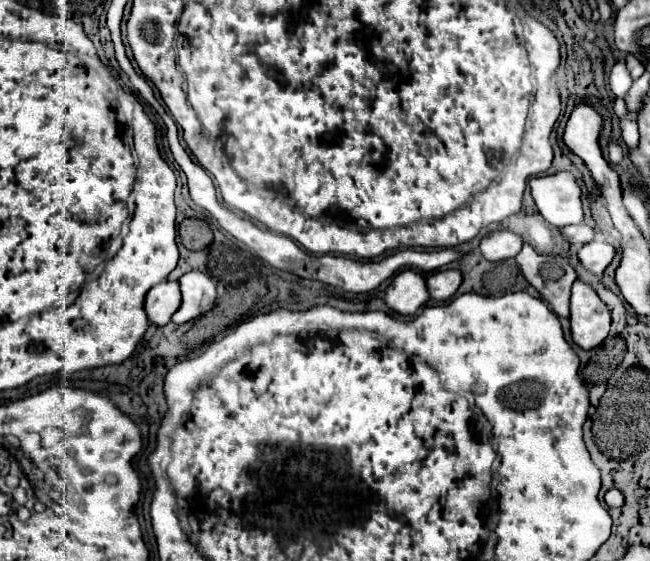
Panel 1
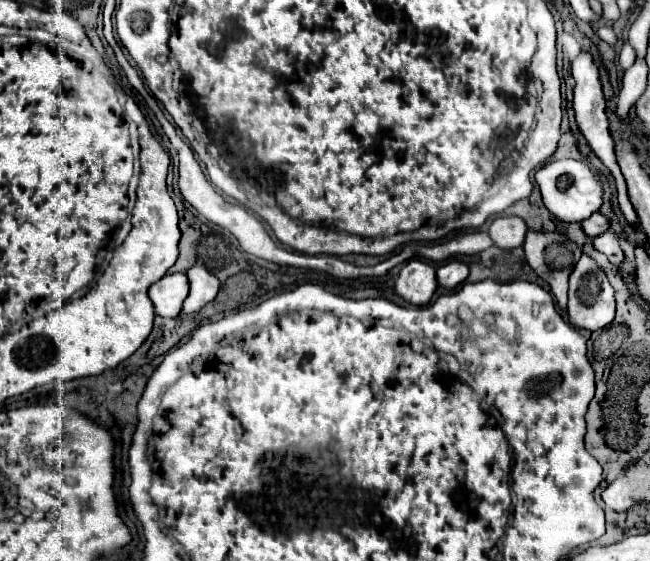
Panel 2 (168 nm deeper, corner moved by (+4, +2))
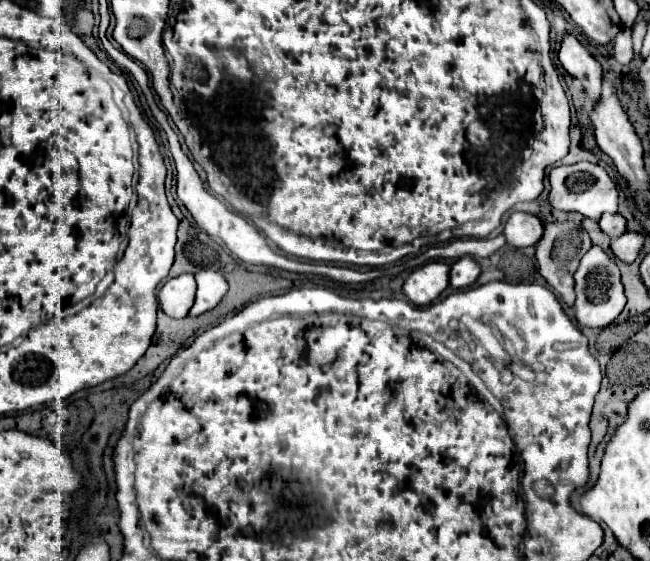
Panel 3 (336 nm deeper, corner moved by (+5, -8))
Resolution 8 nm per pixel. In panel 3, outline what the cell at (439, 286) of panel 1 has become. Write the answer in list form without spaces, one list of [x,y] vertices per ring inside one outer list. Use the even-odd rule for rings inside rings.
[[[468,256],[464,260],[456,260],[450,268],[450,288],[454,290],[470,288],[478,276],[480,276],[480,266],[474,260],[468,260]]]

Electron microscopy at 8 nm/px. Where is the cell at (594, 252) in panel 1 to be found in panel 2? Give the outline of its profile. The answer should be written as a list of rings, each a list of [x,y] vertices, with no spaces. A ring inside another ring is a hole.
[[[605,232],[605,234],[597,236],[597,238],[593,238],[593,242],[595,242],[595,248],[609,258],[611,264],[621,264],[623,262],[625,256],[623,256],[623,250],[619,246],[619,236],[617,234]]]

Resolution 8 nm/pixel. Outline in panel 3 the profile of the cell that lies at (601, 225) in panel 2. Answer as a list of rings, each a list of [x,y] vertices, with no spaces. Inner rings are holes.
[[[604,214],[600,220],[598,220],[598,226],[604,234],[608,234],[610,238],[616,238],[620,234],[626,232],[626,220],[620,216],[620,214]]]

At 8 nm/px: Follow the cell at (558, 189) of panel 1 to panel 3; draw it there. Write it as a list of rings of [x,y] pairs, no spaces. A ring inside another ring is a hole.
[[[578,162],[572,166],[556,166],[550,172],[550,194],[548,202],[552,208],[562,212],[578,212],[588,220],[598,220],[602,214],[614,214],[618,208],[618,190],[616,182],[608,176],[608,172],[590,162]]]

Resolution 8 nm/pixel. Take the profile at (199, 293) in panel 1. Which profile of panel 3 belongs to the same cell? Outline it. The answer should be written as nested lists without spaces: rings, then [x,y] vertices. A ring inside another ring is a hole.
[[[204,268],[194,278],[198,284],[198,290],[196,290],[196,302],[190,308],[188,316],[200,316],[200,314],[212,310],[222,300],[222,296],[228,292],[228,284],[226,284],[224,276],[216,270]]]

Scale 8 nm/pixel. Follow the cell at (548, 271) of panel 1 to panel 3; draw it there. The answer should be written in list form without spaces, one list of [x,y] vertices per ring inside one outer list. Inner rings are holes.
[[[570,222],[546,224],[542,238],[536,242],[536,262],[540,268],[540,276],[548,282],[548,286],[566,306],[574,304],[574,272],[578,268],[580,258],[590,250],[590,246],[592,244],[590,244],[588,232],[576,228]]]

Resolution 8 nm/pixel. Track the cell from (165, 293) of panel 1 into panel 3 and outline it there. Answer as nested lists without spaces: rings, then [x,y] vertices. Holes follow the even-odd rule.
[[[182,274],[168,280],[158,292],[160,310],[170,318],[184,318],[194,304],[194,292],[196,282],[192,274]]]

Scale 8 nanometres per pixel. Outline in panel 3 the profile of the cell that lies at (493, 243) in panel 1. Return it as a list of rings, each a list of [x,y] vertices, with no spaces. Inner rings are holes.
[[[514,212],[508,218],[508,222],[502,230],[502,236],[506,238],[508,246],[526,248],[526,246],[534,246],[536,240],[540,240],[542,230],[544,230],[544,224],[536,216]]]

